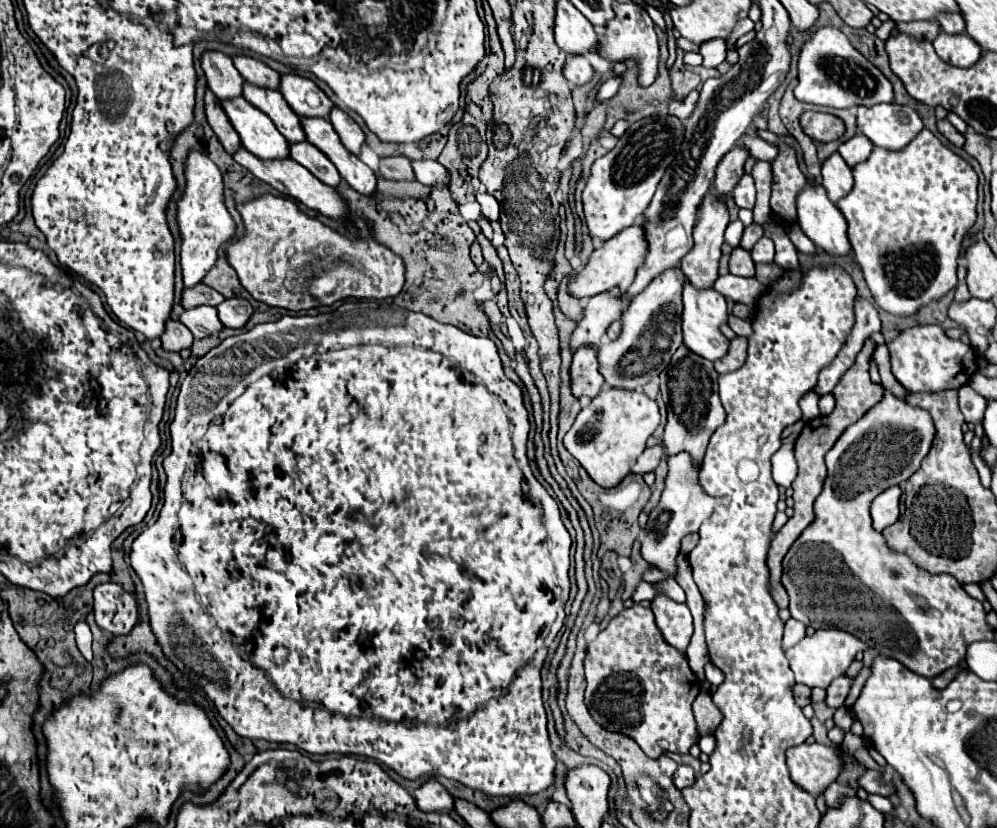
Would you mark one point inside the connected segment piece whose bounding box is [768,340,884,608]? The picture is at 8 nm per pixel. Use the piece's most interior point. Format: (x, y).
(856, 393)

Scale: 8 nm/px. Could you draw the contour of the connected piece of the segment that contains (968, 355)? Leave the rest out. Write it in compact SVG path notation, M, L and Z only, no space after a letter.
M932 324L906 328L888 344L888 348L892 358L892 374L910 392L940 392L946 388L960 388L978 370L976 352L960 340L950 340L940 326Z

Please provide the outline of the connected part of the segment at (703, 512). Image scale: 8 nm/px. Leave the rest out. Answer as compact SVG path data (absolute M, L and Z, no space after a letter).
M680 452L676 456L668 456L668 476L666 476L666 488L662 492L660 504L650 512L646 536L642 540L642 556L646 562L656 566L658 570L668 572L670 576L676 572L676 554L680 550L680 540L690 534L698 532L700 524L712 514L714 500L708 496L698 480L698 464L692 464L692 456L688 452Z

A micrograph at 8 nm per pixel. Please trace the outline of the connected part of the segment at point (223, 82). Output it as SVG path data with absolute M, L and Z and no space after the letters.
M206 52L202 56L202 70L208 80L208 88L220 98L230 100L242 96L244 78L232 64L232 58L224 56L222 52Z

